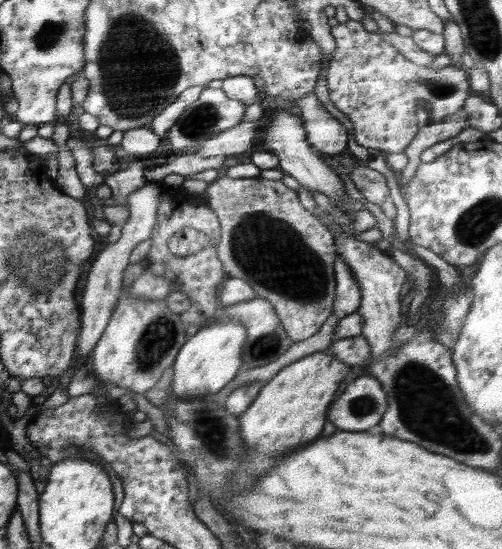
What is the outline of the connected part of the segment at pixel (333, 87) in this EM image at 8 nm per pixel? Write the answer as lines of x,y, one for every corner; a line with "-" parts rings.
356,20
339,23
329,28
336,41
336,51
332,53
332,61
326,77
330,101
334,103
354,125
354,139
359,146
381,150
384,154
404,152
419,134
416,123
416,103
424,99
430,103
430,123
442,123
445,117
460,111
466,99
470,97
469,76
466,69
452,64
444,69
432,71
424,66
414,65
410,58
404,57
396,47
383,41
375,33
368,33

